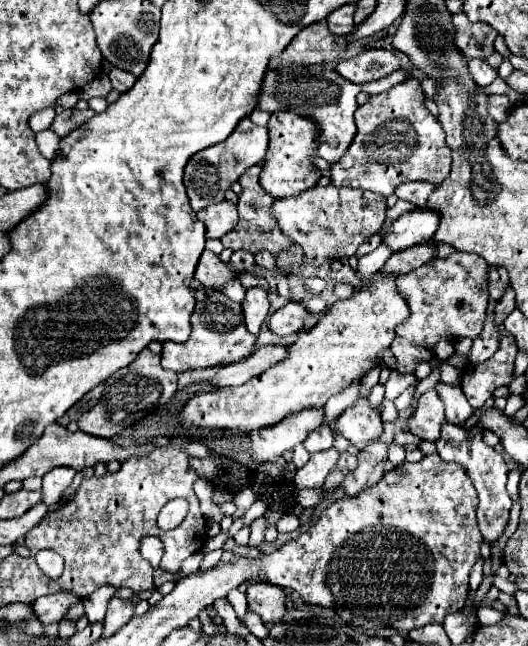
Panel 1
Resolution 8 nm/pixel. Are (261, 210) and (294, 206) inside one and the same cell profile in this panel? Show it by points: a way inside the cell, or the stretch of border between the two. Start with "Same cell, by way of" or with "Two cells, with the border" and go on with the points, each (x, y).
Two cells, with the border (276, 198), (271, 207), (272, 216), (277, 220), (281, 231), (291, 237), (294, 244)

